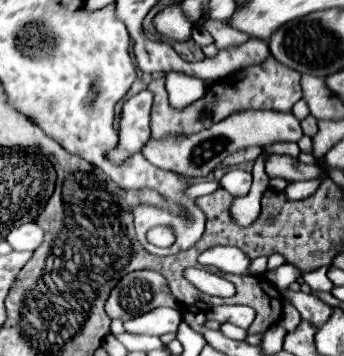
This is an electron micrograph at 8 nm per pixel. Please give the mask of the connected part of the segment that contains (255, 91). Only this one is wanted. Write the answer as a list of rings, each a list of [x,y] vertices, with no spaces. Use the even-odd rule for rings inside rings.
[[[270,56],[260,64],[242,68],[226,78],[220,78],[212,82],[206,88],[206,94],[184,106],[184,108],[172,108],[164,90],[164,80],[152,80],[148,84],[148,90],[154,94],[152,102],[152,138],[168,138],[168,136],[190,136],[198,134],[212,124],[224,120],[226,116],[238,112],[238,110],[280,110],[290,112],[292,104],[302,98],[300,88],[300,74],[286,68],[284,64],[276,64],[276,60]]]

